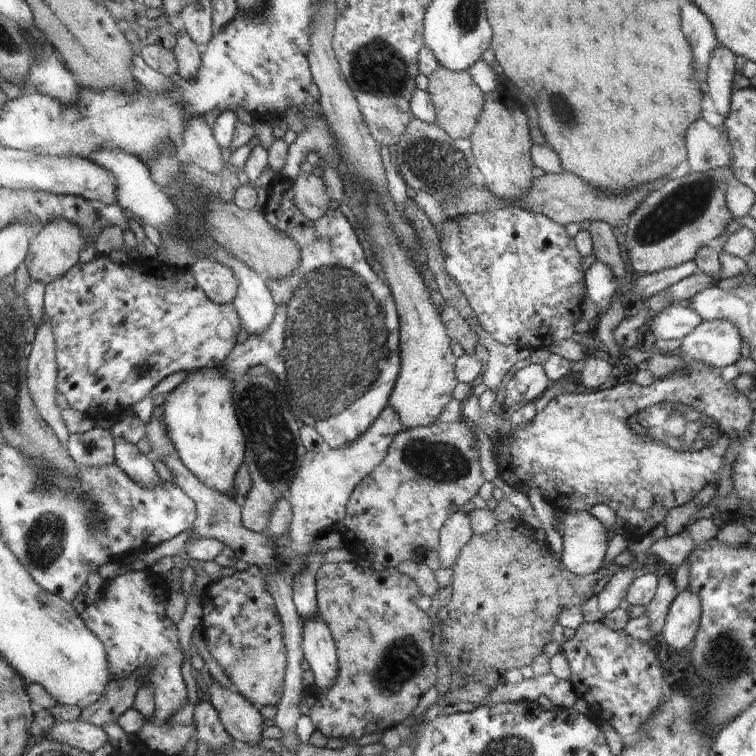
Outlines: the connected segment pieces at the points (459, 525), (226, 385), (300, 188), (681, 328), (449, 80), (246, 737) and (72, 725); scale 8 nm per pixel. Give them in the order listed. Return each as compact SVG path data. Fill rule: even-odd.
M454 512L440 529L438 558L441 568L451 568L456 562L463 546L468 544L473 532L468 516L462 512Z
M221 366L191 371L188 378L166 398L164 417L172 444L176 445L176 453L190 470L195 472L208 488L221 492L232 498L238 506L242 506L245 497L236 496L235 480L243 463L245 438L236 418L236 410L232 406L234 379L228 377Z
M300 171L297 179L293 181L293 192L296 206L307 216L308 221L322 218L329 209L331 200L326 194L324 181L313 173Z
M672 302L656 314L649 322L649 326L657 339L672 340L672 338L676 338L676 340L680 340L694 331L703 321L704 318L688 303Z
M443 66L436 69L429 77L427 91L431 93L436 111L436 124L450 136L450 138L470 139L475 130L479 115L482 114L486 97L482 89L472 80L468 71L452 72Z
M212 680L206 695L211 705L218 711L222 726L231 736L231 740L244 743L260 742L263 738L259 708L246 700L237 690L222 687Z
M78 718L72 722L57 722L50 739L59 741L60 747L72 744L77 750L96 752L105 744L110 744L108 734L99 726Z

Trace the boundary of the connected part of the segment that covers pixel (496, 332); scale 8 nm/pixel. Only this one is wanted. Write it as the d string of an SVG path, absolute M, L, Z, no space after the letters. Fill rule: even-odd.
M498 205L494 211L488 211L485 213L472 213L470 216L457 216L454 219L448 219L444 223L444 227L438 228L440 232L440 246L444 256L444 266L446 272L452 275L452 278L458 282L458 286L462 289L462 292L466 295L468 302L475 315L476 322L484 329L491 337L504 345L518 346L518 348L529 348L536 350L537 348L544 348L554 342L554 338L570 338L574 334L574 324L578 322L578 318L582 316L582 310L580 310L580 300L578 296L582 296L582 270L580 270L580 264L582 264L582 256L578 252L576 246L574 246L574 240L566 234L564 230L566 226L558 224L551 219L551 217L544 216L544 214L535 213L523 209L520 207L513 207L512 205L504 207Z

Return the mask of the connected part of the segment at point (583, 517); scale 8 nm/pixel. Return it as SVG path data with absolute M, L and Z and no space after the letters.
M555 508L552 525L554 530L562 536L563 551L561 560L564 568L576 576L588 576L600 570L604 554L606 554L606 525L598 520L590 511L559 510Z

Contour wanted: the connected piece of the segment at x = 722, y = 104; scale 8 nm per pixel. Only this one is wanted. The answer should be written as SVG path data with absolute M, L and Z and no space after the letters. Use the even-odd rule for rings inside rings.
M718 44L712 51L708 67L707 93L712 98L717 113L724 117L730 110L736 56L728 47Z

